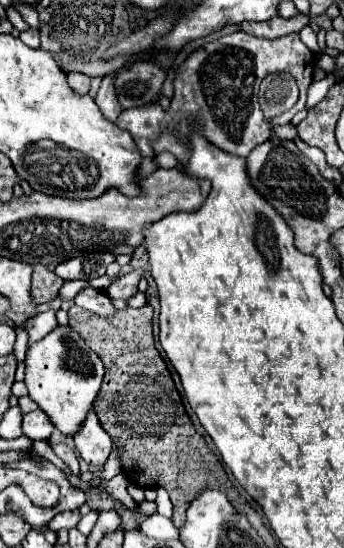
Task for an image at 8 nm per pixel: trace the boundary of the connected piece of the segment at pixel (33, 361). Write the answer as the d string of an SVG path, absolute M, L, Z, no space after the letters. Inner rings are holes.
M55 327L31 349L27 349L25 363L25 385L29 389L29 397L39 405L41 411L45 411L45 415L49 415L51 423L63 435L77 435L87 419L87 413L93 409L93 401L103 381L105 369L101 359L71 327Z

